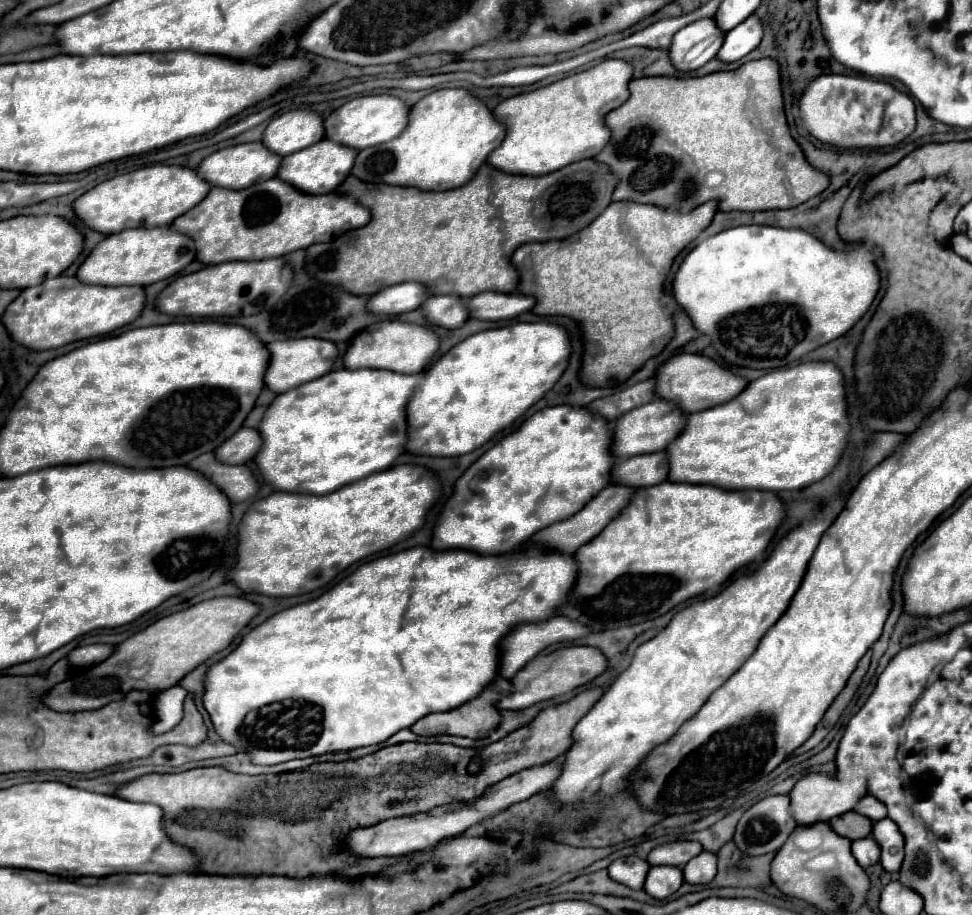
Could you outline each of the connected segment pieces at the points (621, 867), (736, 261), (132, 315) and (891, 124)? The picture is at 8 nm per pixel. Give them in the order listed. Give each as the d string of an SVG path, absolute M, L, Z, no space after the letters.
M637 855L631 857L619 857L609 865L609 875L611 879L631 887L631 889L641 889L645 883L645 875L649 873L651 865Z
M741 225L741 227L733 227L733 229L725 229L713 237L707 237L705 241L701 241L681 263L675 281L673 281L673 295L677 299L677 303L681 307L685 307L685 311L689 313L689 317L693 319L693 325L711 337L711 343L715 345L717 353L723 357L723 361L727 365L735 365L735 367L753 367L753 369L779 369L785 367L797 359L801 359L805 353L845 335L869 309L869 305L873 303L877 291L879 291L879 283L881 275L879 269L875 265L875 257L871 253L865 251L837 251L831 249L829 245L825 245L819 237L803 231L803 229L783 229L783 227L771 227L771 225Z
M77 277L47 279L37 287L23 289L21 295L7 307L3 323L11 337L31 349L55 349L73 341L107 335L133 323L145 309L145 287L103 287L89 285Z
M828 73L813 79L801 97L799 111L805 129L813 137L839 149L891 147L915 129L913 98L885 81L862 75Z

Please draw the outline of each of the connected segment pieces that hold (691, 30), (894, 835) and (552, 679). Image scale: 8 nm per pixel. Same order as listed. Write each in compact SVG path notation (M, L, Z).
M713 17L693 21L675 33L669 49L671 61L679 71L693 71L713 59L721 49L723 41L725 31L719 29Z
M881 819L873 823L873 839L881 847L881 865L889 873L897 873L903 863L905 839L899 827L891 819Z
M563 647L553 651L547 657L535 657L529 661L515 677L513 677L513 689L509 695L505 695L497 707L499 709L525 709L541 701L549 701L553 697L565 695L573 691L575 687L581 687L595 677L599 677L607 669L607 657L597 649L597 647Z

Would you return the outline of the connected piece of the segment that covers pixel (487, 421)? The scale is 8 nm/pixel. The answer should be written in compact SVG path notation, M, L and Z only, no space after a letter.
M535 321L535 323L513 323L499 329L489 329L467 337L457 343L449 353L445 353L421 381L421 387L411 395L407 415L409 415L409 443L407 451L419 455L463 455L469 453L483 443L487 443L493 435L509 427L515 419L519 419L531 405L547 395L553 385L561 379L569 365L571 355L571 339L565 327Z

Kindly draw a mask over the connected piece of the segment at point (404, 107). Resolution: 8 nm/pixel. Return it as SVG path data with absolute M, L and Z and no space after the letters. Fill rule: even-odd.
M389 93L355 97L325 119L325 137L341 145L355 147L359 151L377 143L385 143L401 135L401 131L405 129L405 115L409 115L409 107L411 105L407 105L403 99Z

